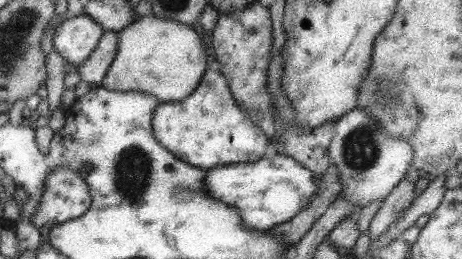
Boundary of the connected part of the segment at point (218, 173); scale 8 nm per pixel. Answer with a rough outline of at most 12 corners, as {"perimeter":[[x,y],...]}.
{"perimeter":[[271,152],[205,171],[209,196],[265,232],[305,209],[319,179]]}

